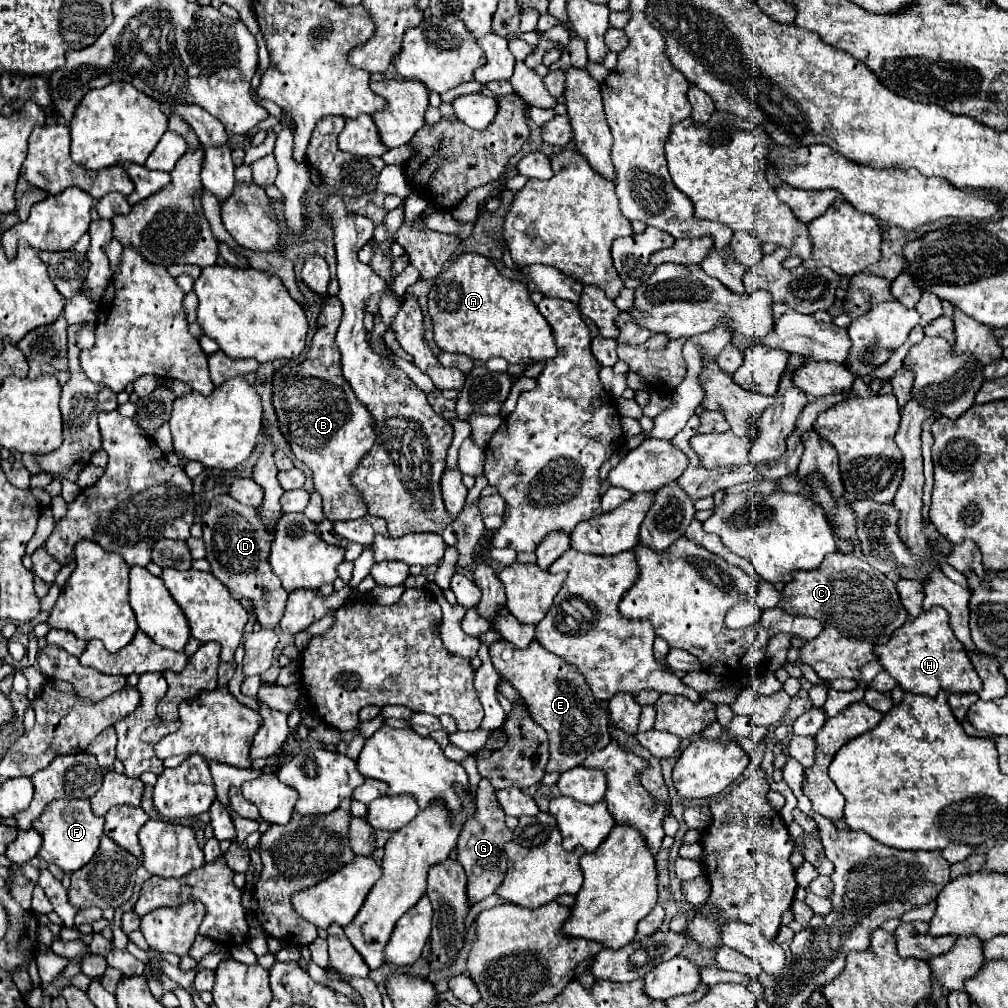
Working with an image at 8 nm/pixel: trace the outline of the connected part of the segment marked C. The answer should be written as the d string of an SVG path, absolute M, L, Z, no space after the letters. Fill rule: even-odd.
M832 552L820 568L792 574L792 582L784 586L780 608L790 614L806 614L822 620L824 630L818 638L800 648L802 660L814 668L824 680L852 678L860 680L860 668L876 660L874 646L886 644L896 628L908 620L908 612L900 602L900 594L892 580L880 570L868 566L858 554Z

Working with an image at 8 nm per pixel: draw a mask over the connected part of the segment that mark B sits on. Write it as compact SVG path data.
M326 306L318 318L318 332L306 360L296 368L282 366L272 380L280 430L294 456L312 470L314 490L318 490L324 500L324 518L332 522L354 520L366 514L364 500L352 486L350 476L374 442L372 416L352 394L352 388L342 376L340 350L334 338L336 328L336 306Z

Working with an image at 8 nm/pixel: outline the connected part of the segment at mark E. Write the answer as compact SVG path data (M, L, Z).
M504 640L492 642L490 660L496 672L520 692L530 708L532 718L548 732L550 762L546 772L566 772L576 764L582 764L586 756L610 742L608 712L600 708L600 702L596 702L586 678L578 672L576 666L544 650L538 640L534 640L526 650L514 648Z

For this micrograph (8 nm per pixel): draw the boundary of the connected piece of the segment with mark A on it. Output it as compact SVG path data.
M478 252L460 254L434 278L428 294L428 312L432 314L434 342L444 352L468 354L482 362L500 356L508 364L528 364L556 356L552 328L530 300L526 284L504 278Z

